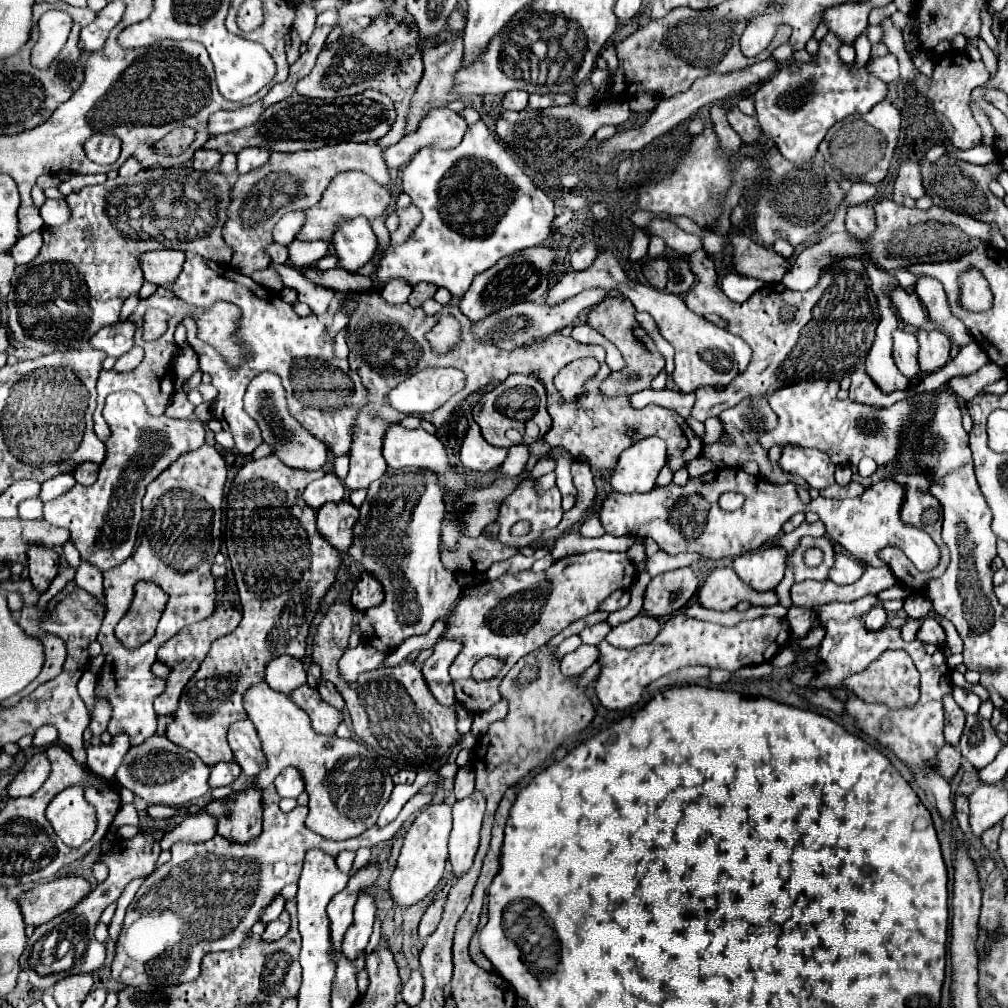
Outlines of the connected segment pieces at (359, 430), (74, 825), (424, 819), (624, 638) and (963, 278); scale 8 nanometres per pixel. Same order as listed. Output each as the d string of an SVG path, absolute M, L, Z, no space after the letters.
M385 402L379 404L379 408L383 408L381 422L379 418L371 418L369 412L361 410L355 418L355 426L353 426L353 444L349 450L349 458L351 458L351 470L345 478L345 486L349 490L361 490L361 488L369 488L371 482L379 480L385 470L385 458L381 456L381 444L383 444L383 434L385 434L385 424L391 422L399 422L403 416L387 406Z
M69 786L47 806L47 820L67 846L81 846L95 832L95 810L83 798L83 786Z
M435 804L427 806L425 810L419 812L419 816L413 820L409 826L401 854L397 858L397 868L391 876L389 890L391 896L401 904L401 906L411 906L419 900L423 900L435 884L441 880L445 862L447 862L447 838L451 832L451 806L449 804Z
M635 616L629 622L615 626L605 640L617 648L637 648L649 644L659 634L659 622L651 616Z
M969 266L959 276L959 306L969 312L983 312L991 308L991 290L983 272L975 266Z

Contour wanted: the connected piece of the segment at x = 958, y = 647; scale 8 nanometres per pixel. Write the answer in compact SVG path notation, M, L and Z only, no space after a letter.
M941 616L940 624L944 628L946 633L946 643L947 647L950 647L952 654L962 653L963 651L963 641L957 633L955 627L952 622L945 618L945 616Z

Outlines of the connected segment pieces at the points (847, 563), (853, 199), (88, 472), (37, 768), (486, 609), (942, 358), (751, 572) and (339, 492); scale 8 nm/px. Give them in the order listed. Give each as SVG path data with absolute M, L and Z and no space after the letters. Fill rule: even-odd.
M837 554L835 556L835 566L829 572L829 580L833 580L835 584L853 584L863 576L863 566L847 556L847 554Z
M855 182L849 188L849 194L847 194L847 200L843 202L843 206L847 208L847 206L853 206L853 204L865 204L875 194L877 194L877 184L859 184L859 182Z
M83 462L83 466L77 466L73 470L73 478L75 478L75 482L87 486L87 484L93 484L97 480L97 472L99 472L99 464Z
M37 752L25 766L23 770L15 776L15 780L7 786L7 794L9 798L21 798L21 796L31 796L35 794L43 782L49 776L49 760L43 752Z
M593 550L575 554L553 562L543 572L521 570L517 574L503 574L497 580L485 580L475 588L463 590L461 600L447 618L445 638L463 642L461 654L451 664L451 678L457 704L469 712L489 710L501 700L497 690L501 678L509 668L529 650L543 646L549 638L557 636L571 622L597 612L599 606L617 590L629 588L633 582L633 564L623 552ZM483 656L503 660L501 674L491 680L476 681L471 678L471 668Z
M917 332L919 340L919 366L921 372L931 374L943 368L949 360L949 342L947 336L941 332Z
M765 548L737 556L733 560L733 570L757 592L775 590L785 574L785 550Z
M325 474L325 478L311 482L305 490L303 490L303 500L307 502L307 506L311 506L313 510L319 510L323 504L327 502L341 502L345 498L345 486L343 482L335 476L335 474Z

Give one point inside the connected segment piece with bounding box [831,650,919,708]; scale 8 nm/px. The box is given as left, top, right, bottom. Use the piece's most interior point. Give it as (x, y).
(893, 679)

